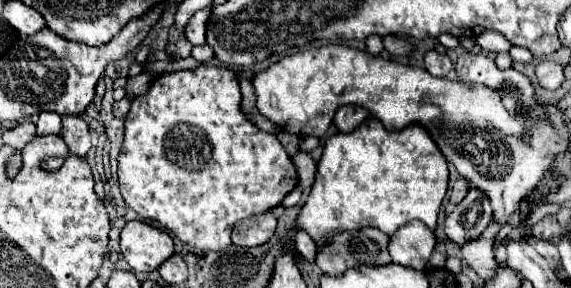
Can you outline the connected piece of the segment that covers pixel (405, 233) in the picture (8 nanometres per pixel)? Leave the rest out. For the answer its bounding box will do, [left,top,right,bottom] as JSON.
[389,222,437,270]

